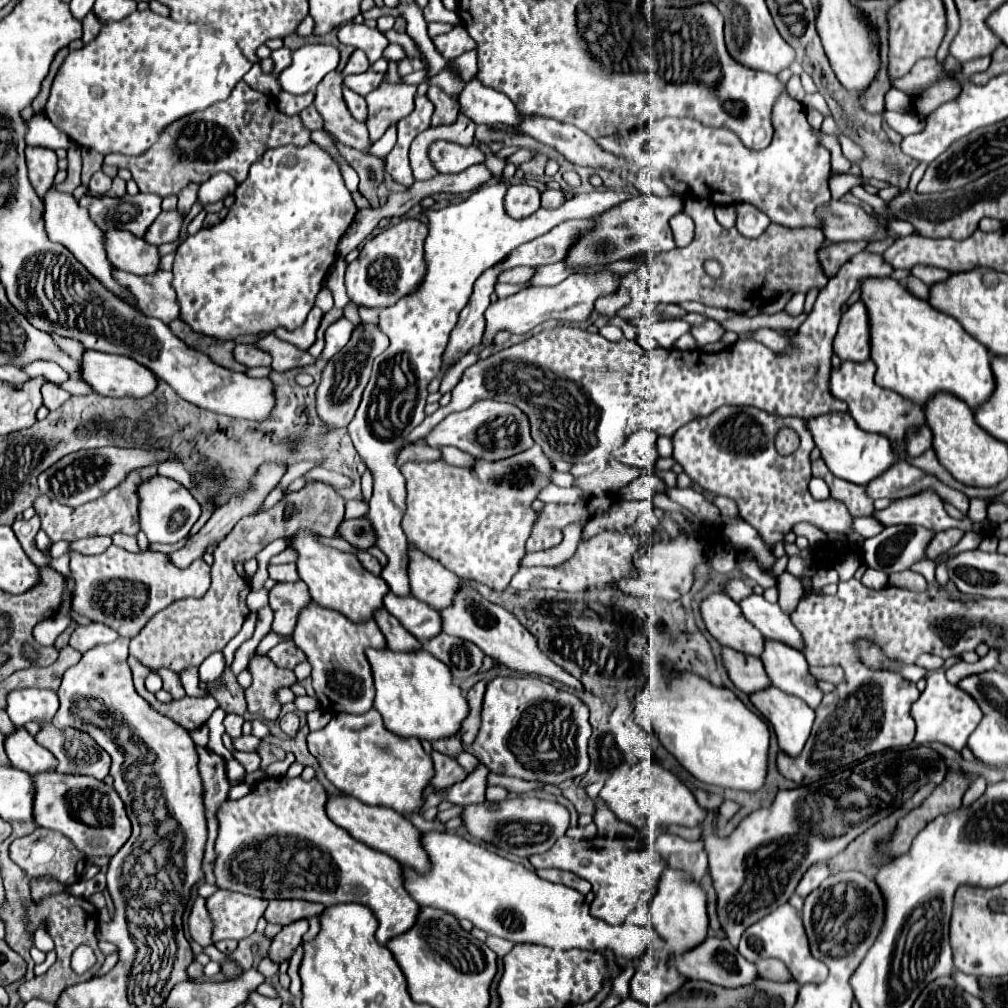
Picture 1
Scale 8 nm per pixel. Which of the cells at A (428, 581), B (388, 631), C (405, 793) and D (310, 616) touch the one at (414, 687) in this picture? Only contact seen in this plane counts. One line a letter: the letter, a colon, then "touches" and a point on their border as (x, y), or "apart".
A: apart
B: touches (402, 650)
C: touches (392, 731)
D: touches (370, 669)

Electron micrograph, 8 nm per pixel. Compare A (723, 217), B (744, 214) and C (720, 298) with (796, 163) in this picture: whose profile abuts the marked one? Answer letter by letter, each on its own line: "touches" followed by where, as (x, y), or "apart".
A: touches (725, 204)
B: touches (757, 209)
C: touches (795, 227)

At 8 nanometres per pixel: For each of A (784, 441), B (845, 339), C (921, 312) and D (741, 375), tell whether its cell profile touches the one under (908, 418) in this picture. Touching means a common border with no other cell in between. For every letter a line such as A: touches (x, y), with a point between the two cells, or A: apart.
A: apart
B: touches (855, 361)
C: touches (891, 389)
D: touches (834, 395)

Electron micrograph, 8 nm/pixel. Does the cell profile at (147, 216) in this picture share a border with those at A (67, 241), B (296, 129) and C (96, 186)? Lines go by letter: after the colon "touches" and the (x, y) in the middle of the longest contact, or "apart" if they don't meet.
A: touches (89, 215)
B: touches (152, 192)
C: touches (96, 195)

